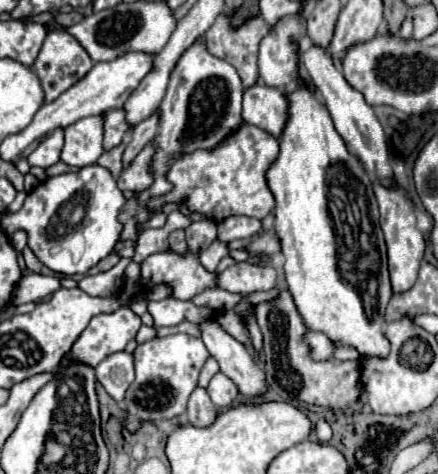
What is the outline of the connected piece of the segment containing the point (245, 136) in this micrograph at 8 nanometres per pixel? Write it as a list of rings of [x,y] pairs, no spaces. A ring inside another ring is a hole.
[[[245,123],[239,131],[217,145],[217,149],[199,149],[197,153],[177,159],[167,175],[175,189],[165,197],[151,199],[149,207],[153,209],[153,213],[157,213],[165,203],[181,203],[191,211],[211,215],[215,221],[231,215],[263,219],[275,207],[275,197],[267,185],[265,173],[275,163],[277,155],[279,141],[263,129]]]

